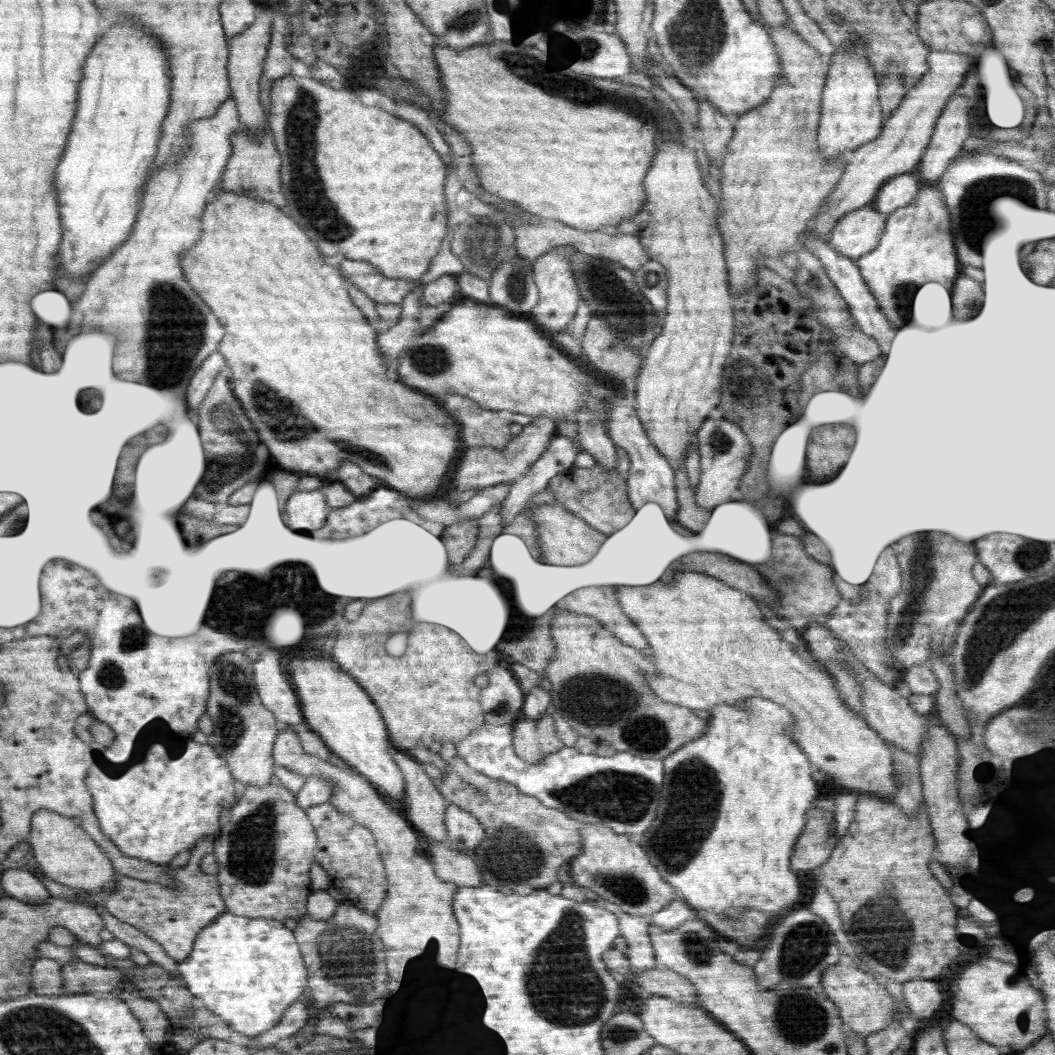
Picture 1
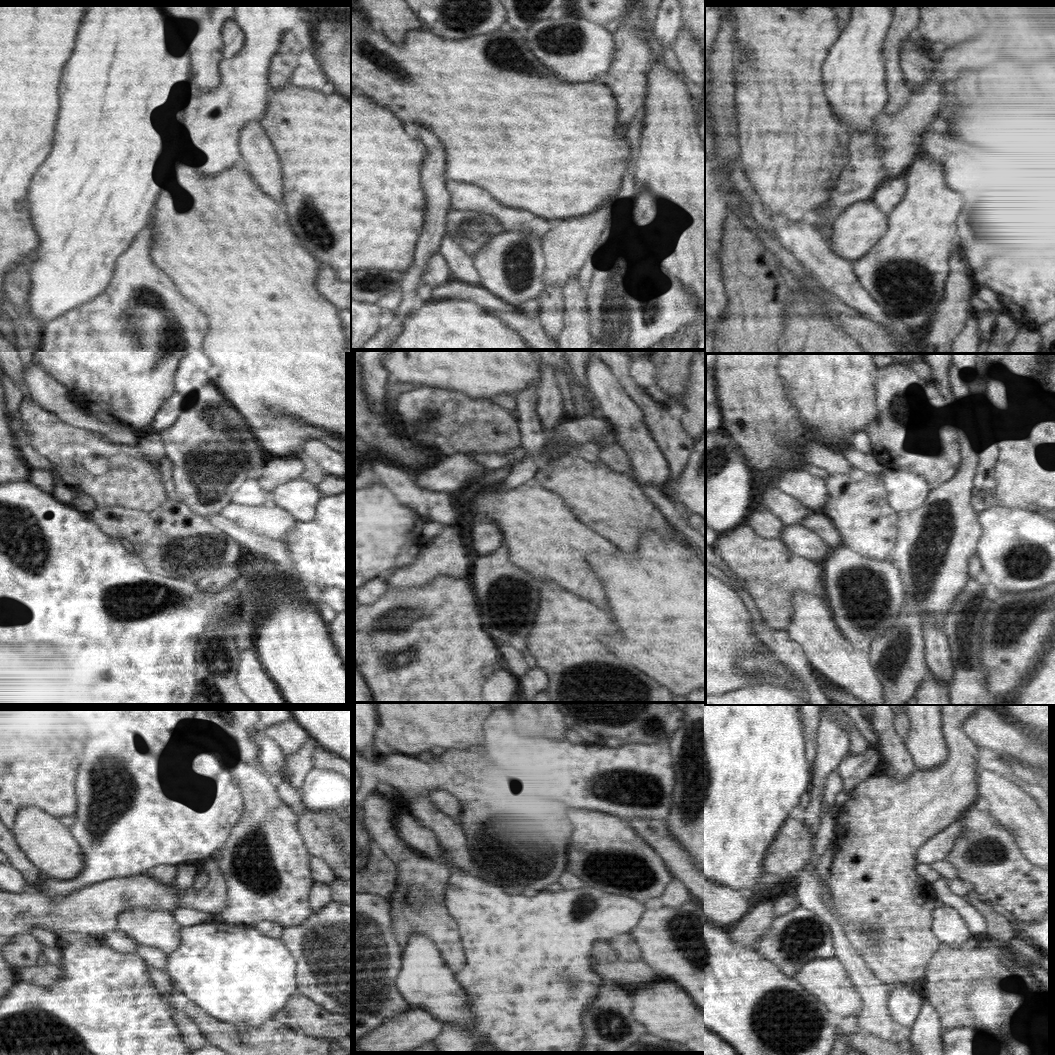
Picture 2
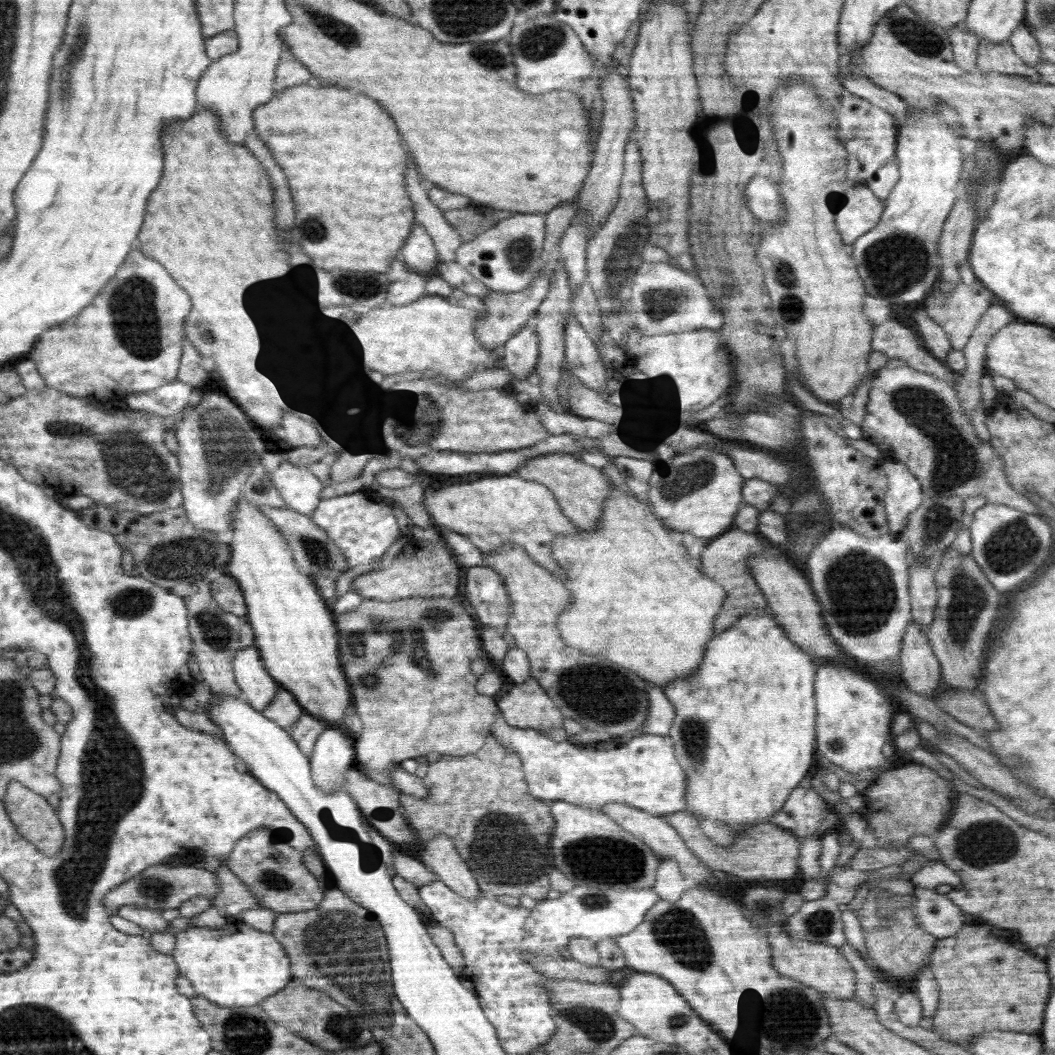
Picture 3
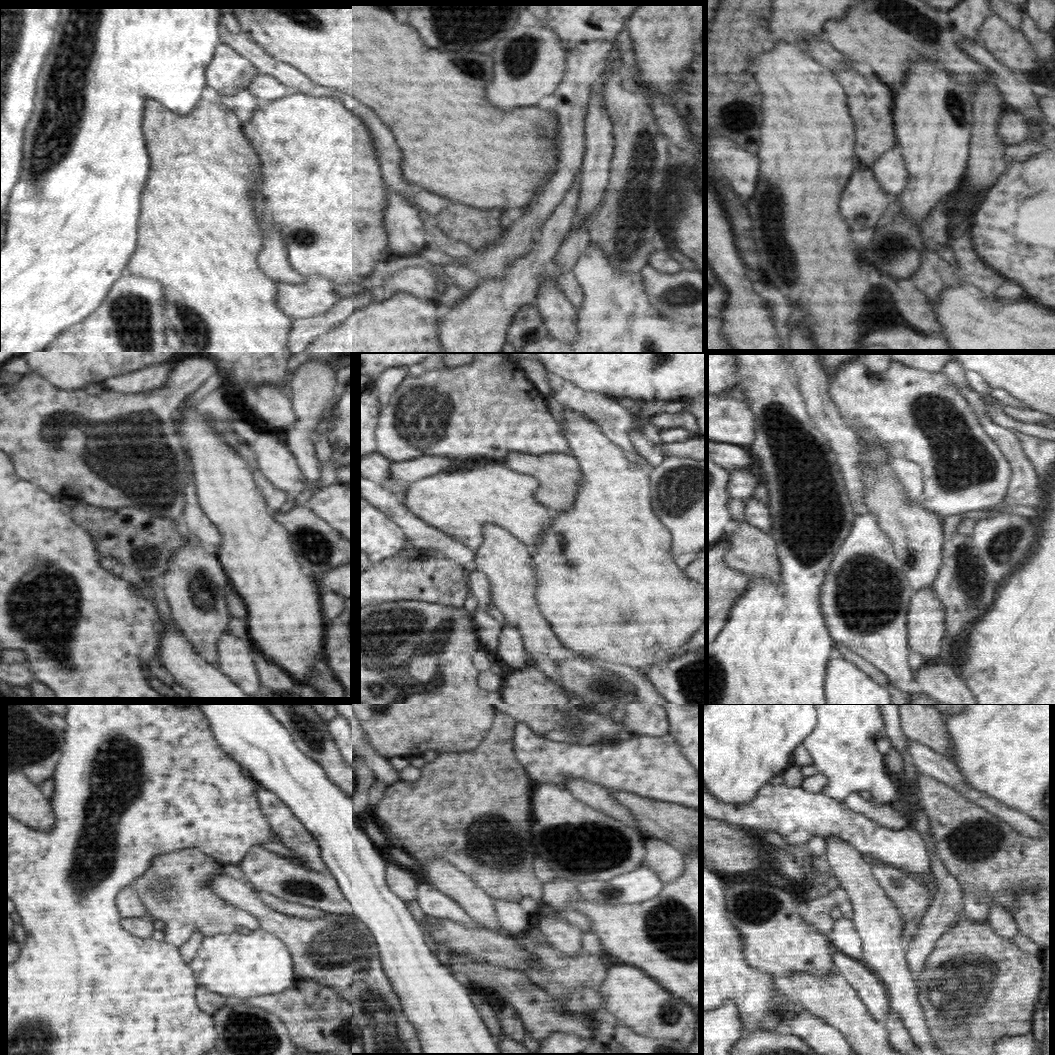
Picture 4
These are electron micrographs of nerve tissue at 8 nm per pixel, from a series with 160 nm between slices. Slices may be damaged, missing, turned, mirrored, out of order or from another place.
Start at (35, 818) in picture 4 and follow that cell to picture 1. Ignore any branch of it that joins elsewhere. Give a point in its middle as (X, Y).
(64, 852)

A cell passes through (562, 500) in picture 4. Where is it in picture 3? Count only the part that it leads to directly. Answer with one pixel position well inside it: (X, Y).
(581, 490)

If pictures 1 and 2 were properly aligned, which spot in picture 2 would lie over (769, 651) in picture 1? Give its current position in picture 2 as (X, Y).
(773, 654)

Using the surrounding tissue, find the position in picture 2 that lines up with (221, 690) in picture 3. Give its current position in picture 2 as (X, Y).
(214, 689)

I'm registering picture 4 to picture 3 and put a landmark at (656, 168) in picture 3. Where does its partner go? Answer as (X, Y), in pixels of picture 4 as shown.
(654, 174)

